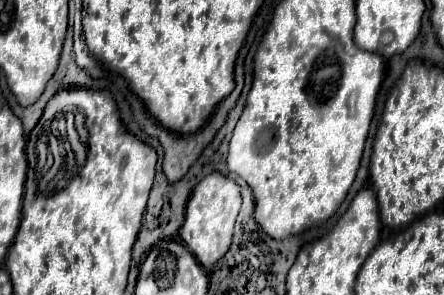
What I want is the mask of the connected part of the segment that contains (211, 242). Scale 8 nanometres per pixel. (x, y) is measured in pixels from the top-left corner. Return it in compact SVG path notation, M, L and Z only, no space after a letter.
M211 172L195 186L195 190L189 198L189 204L187 204L185 224L181 226L179 234L203 268L209 270L229 250L239 208L241 208L239 186L233 180L225 178L223 174Z

